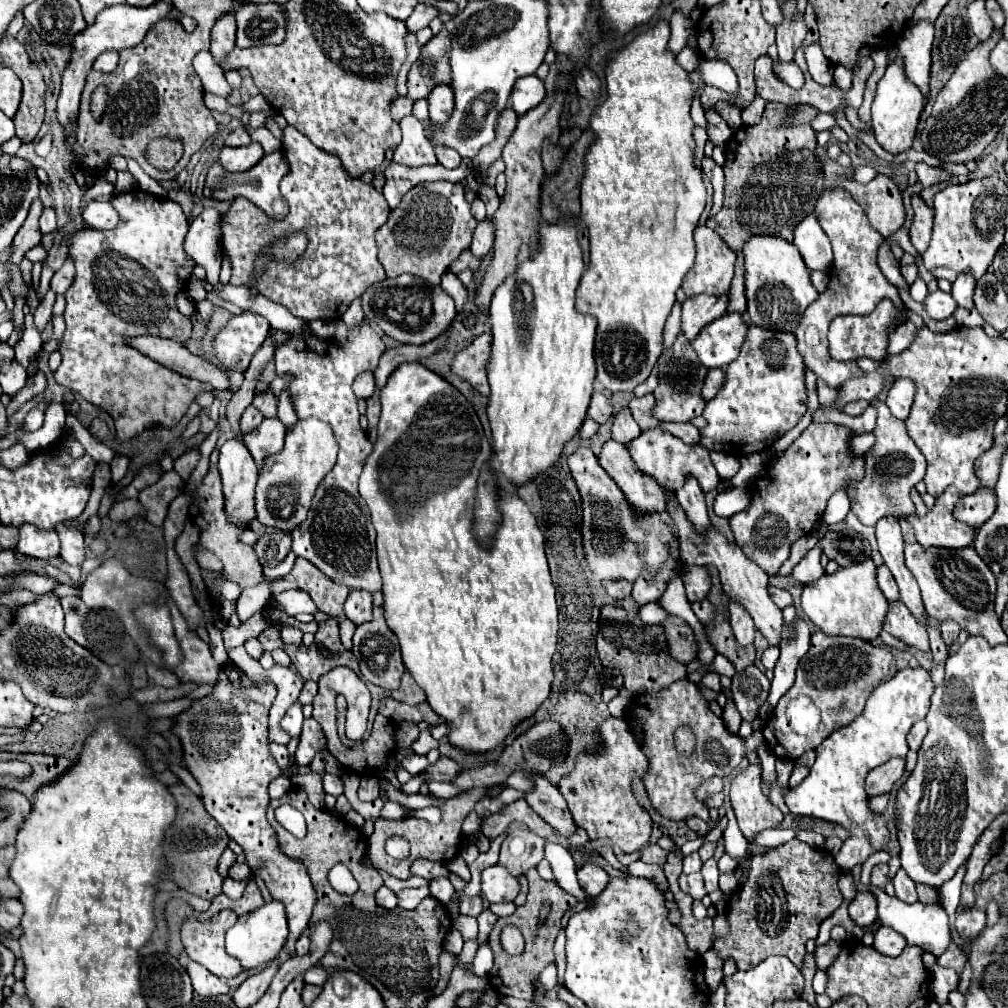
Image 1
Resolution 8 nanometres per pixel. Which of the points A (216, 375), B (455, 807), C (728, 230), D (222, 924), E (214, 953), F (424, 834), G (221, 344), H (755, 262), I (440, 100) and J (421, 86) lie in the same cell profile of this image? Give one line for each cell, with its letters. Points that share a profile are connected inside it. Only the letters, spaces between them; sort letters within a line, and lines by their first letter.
A
B F
C
D E
G
H
I
J

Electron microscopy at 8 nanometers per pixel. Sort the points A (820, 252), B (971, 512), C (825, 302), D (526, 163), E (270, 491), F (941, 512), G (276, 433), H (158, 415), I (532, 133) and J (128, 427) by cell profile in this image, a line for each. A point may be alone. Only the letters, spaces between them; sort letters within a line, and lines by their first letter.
A
B
C
D I
E
F
G
H J

